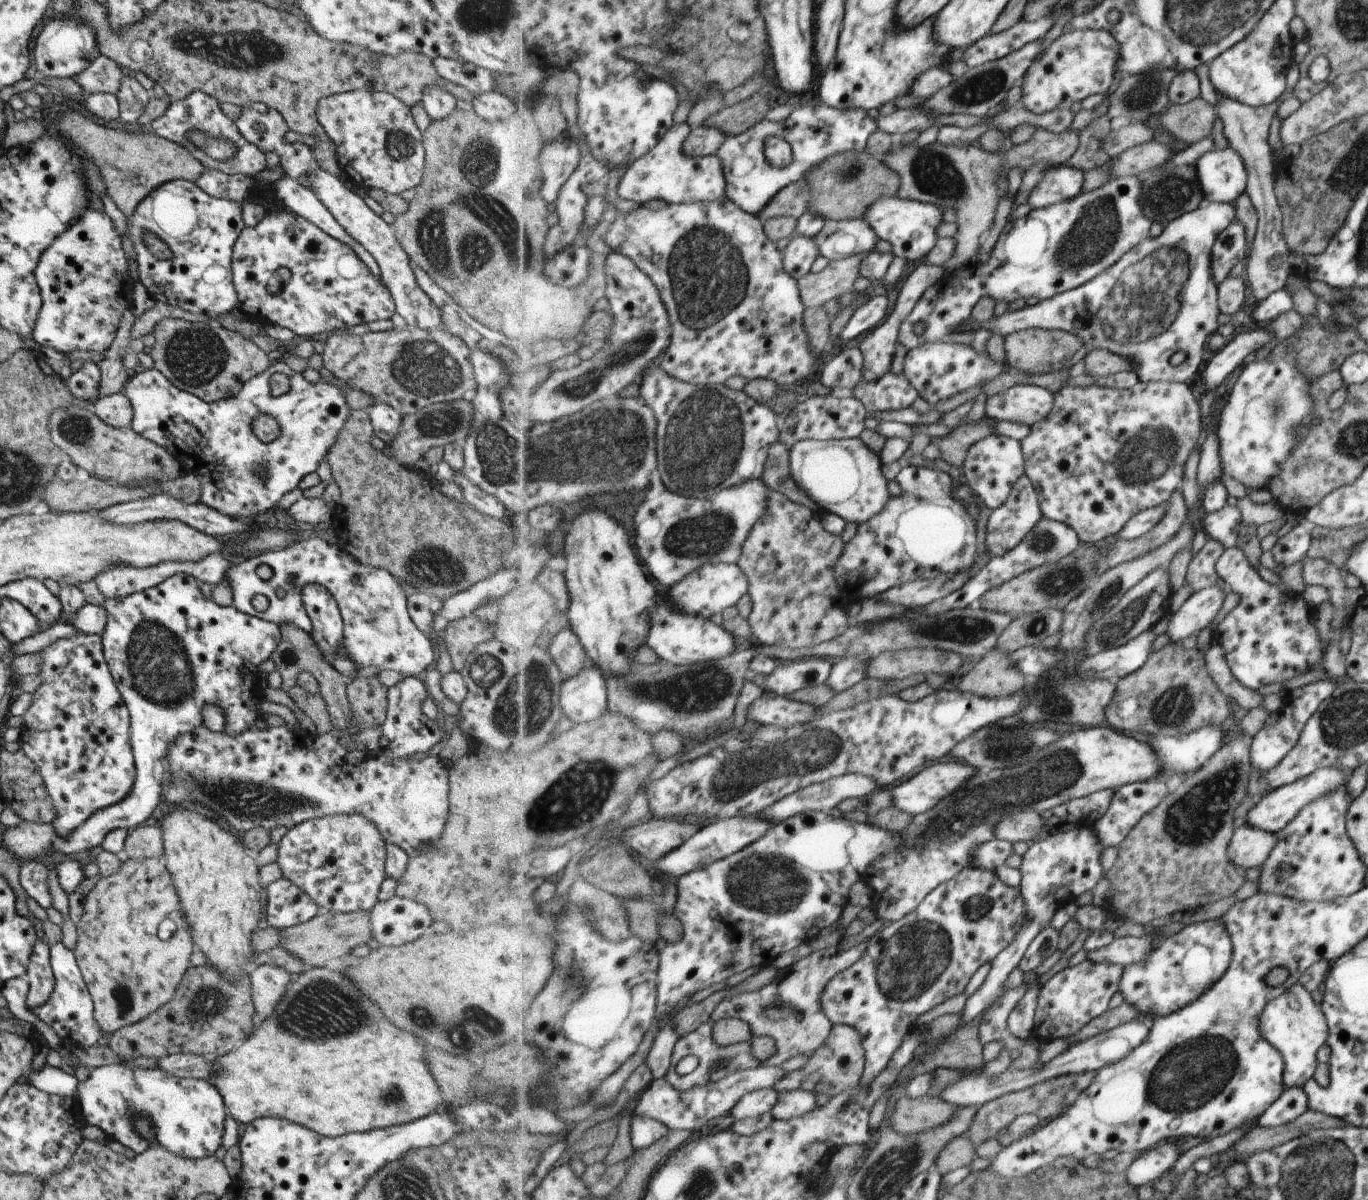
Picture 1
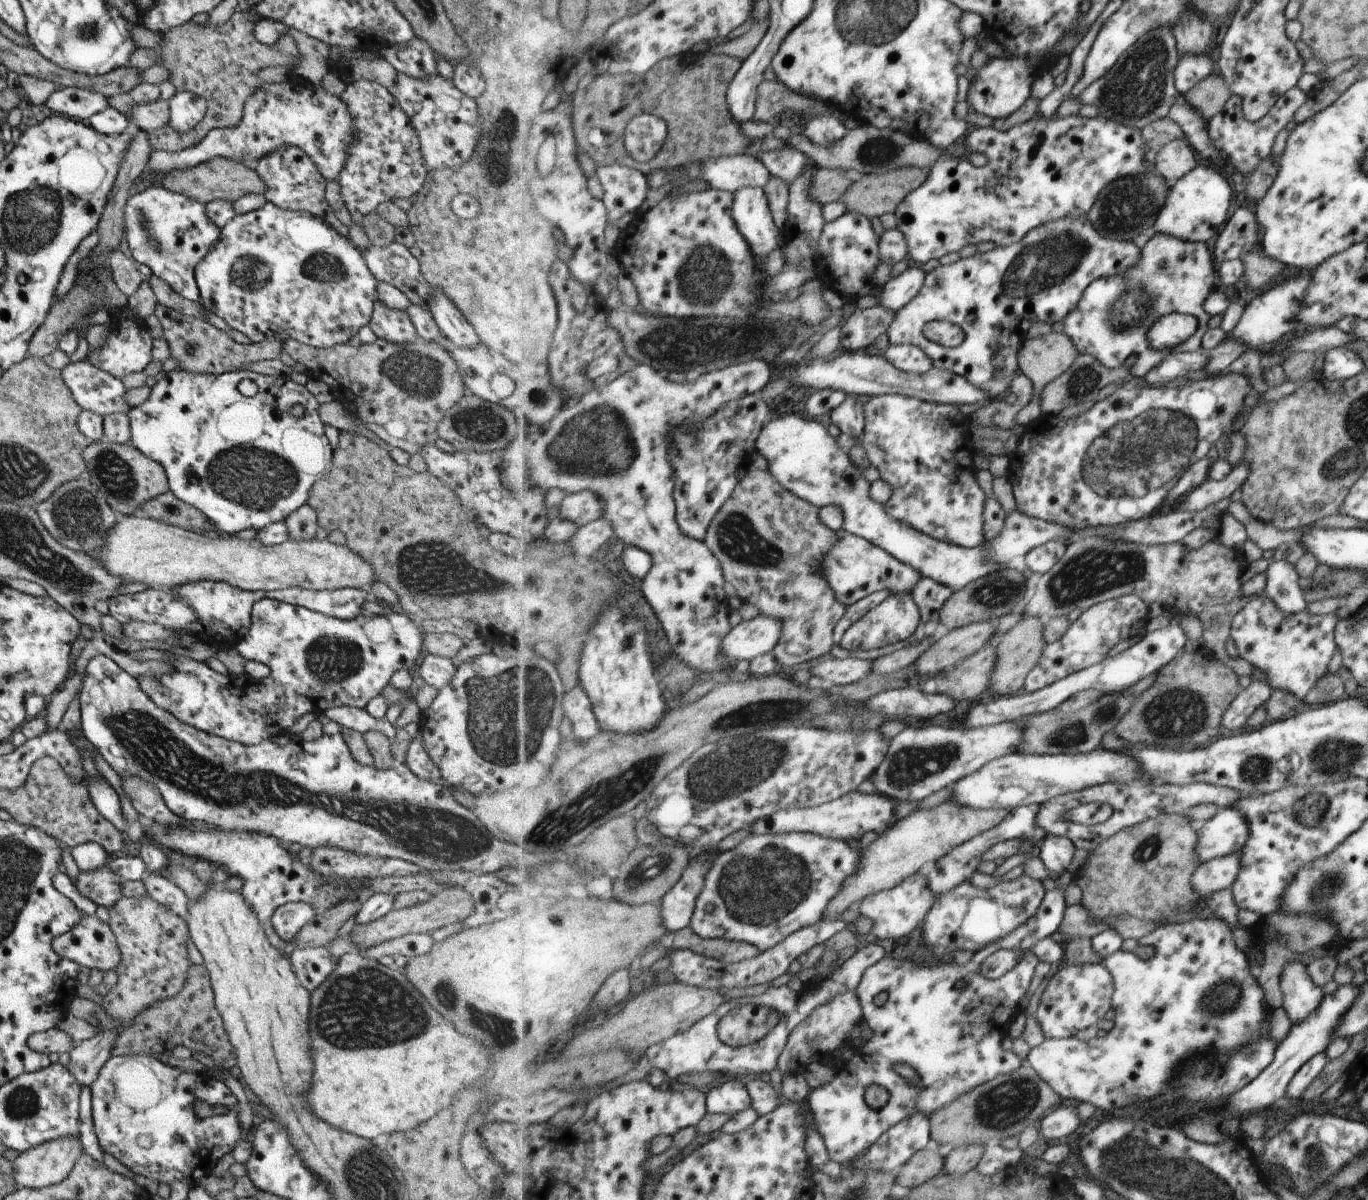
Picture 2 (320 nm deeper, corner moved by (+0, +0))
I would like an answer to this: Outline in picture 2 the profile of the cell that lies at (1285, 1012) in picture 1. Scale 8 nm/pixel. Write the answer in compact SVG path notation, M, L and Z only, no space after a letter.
M1299 961L1283 966L1279 976L1282 1008L1291 1024L1312 1014L1323 1000L1320 987L1309 980L1307 968Z

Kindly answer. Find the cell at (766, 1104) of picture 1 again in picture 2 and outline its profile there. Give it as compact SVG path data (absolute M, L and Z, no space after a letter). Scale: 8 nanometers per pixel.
M737 1078L722 1085L706 1088L706 1101L709 1113L733 1116L752 1106L748 1088Z

